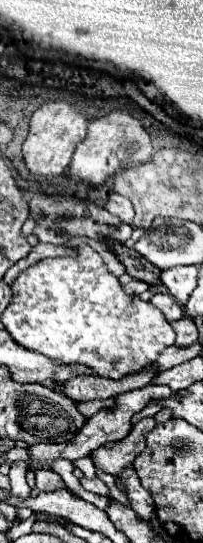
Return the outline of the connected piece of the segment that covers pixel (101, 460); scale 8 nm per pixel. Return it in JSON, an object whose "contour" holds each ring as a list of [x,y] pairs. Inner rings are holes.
{"contour":[[[142,418],[132,430],[130,434],[112,444],[112,446],[100,446],[98,450],[94,450],[94,454],[90,454],[94,466],[102,472],[108,474],[120,474],[122,470],[126,470],[126,466],[132,466],[134,458],[144,450],[146,446],[146,434],[156,426],[154,418]]]}

